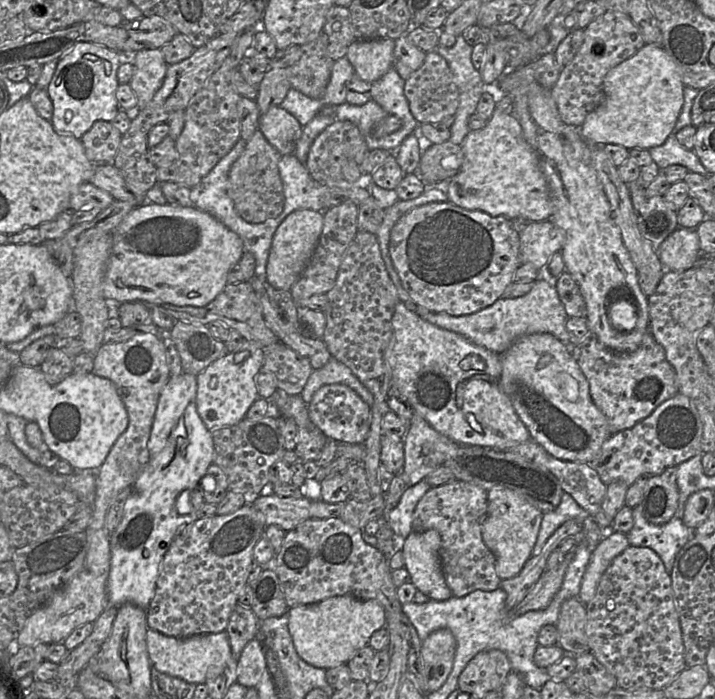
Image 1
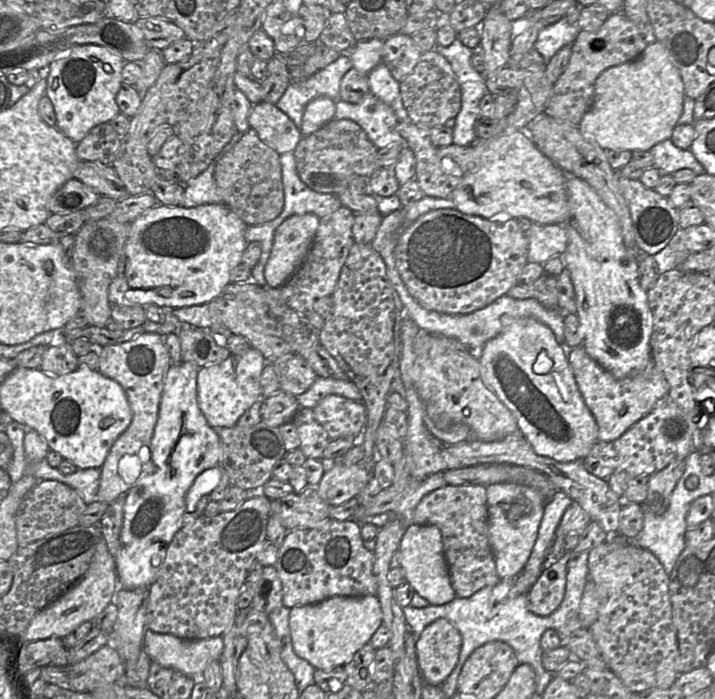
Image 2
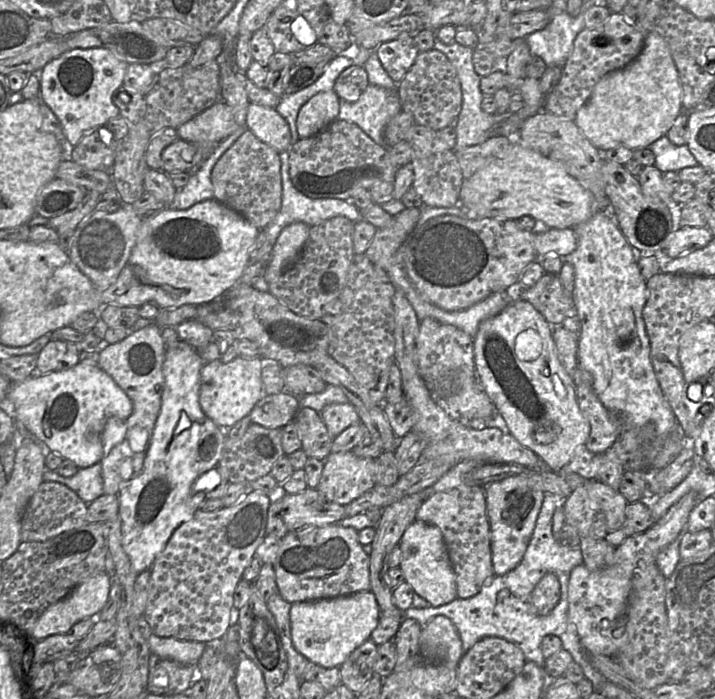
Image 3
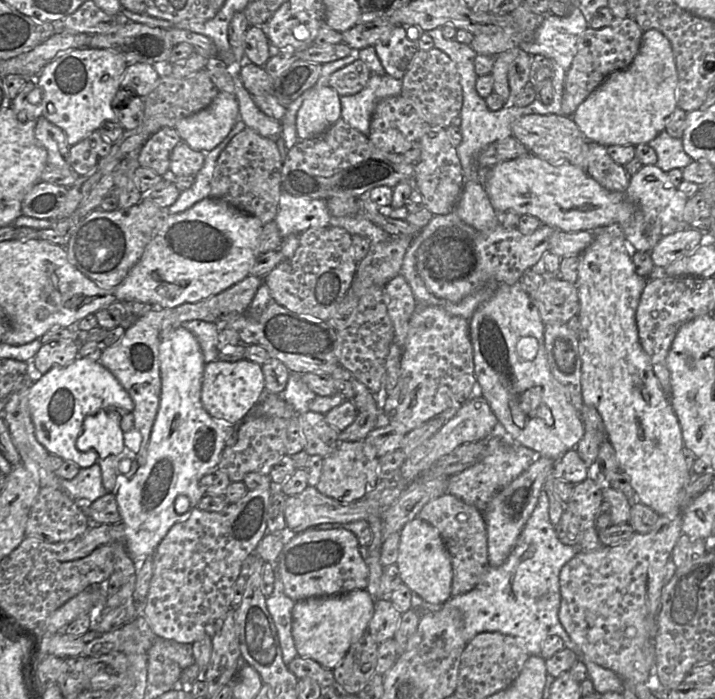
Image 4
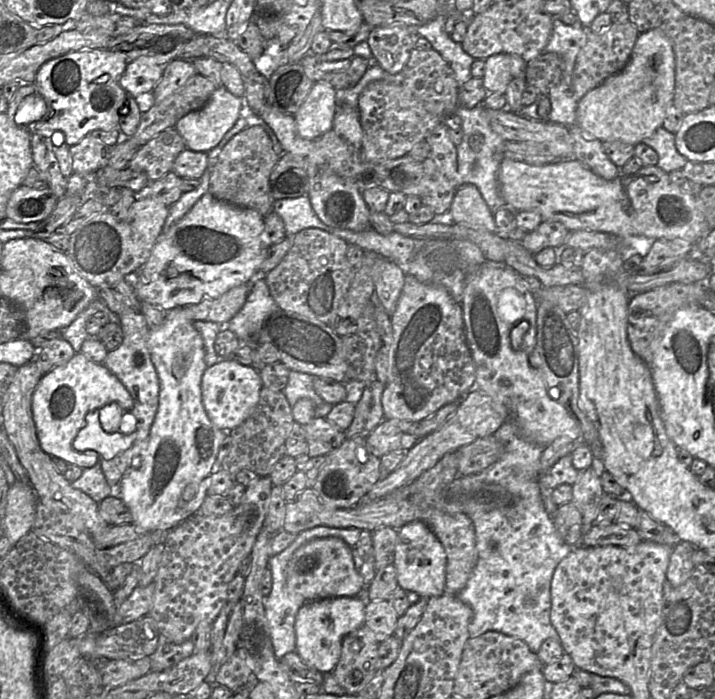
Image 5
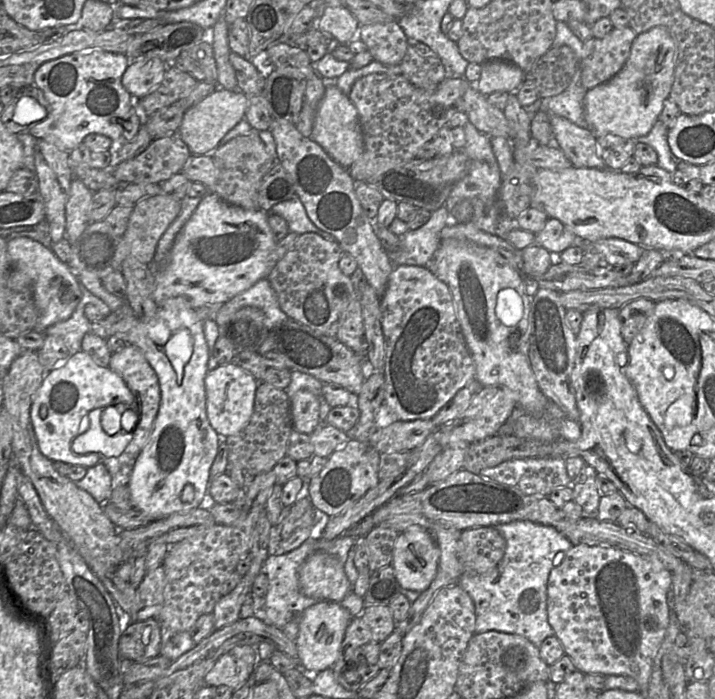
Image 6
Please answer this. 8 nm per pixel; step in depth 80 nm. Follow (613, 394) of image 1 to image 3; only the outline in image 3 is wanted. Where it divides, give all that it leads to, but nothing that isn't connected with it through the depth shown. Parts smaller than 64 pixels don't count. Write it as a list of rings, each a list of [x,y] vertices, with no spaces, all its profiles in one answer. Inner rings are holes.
[[[578,361],[578,367],[573,376],[573,380],[576,387],[577,402],[579,408],[590,424],[590,434],[584,446],[588,451],[592,453],[595,454],[604,453],[606,450],[611,448],[620,438],[622,432],[622,423],[618,420],[617,416],[612,414],[600,401],[593,388],[592,376],[590,375],[589,372],[587,372],[586,370],[584,370],[579,366],[579,361]]]

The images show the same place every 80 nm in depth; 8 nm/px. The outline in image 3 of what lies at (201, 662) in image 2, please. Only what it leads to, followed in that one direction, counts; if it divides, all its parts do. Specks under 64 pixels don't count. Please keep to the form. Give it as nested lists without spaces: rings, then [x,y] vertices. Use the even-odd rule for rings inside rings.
[[[144,618],[140,619],[140,627],[151,653],[182,664],[195,665],[207,646],[204,642],[157,636],[151,631]]]

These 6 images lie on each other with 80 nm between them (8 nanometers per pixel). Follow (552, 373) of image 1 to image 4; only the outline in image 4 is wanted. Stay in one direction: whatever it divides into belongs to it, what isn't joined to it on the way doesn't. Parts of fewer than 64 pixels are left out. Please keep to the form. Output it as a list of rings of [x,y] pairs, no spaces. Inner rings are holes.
[[[519,283],[499,285],[494,294],[481,303],[469,319],[469,331],[480,394],[505,428],[510,441],[527,447],[537,456],[552,459],[554,462],[567,451],[575,449],[584,436],[584,424],[580,412],[568,401],[565,388],[551,374],[544,343],[545,323],[530,294]],[[525,336],[534,337],[538,341],[538,353],[533,360],[523,359],[516,351],[518,340]]]

